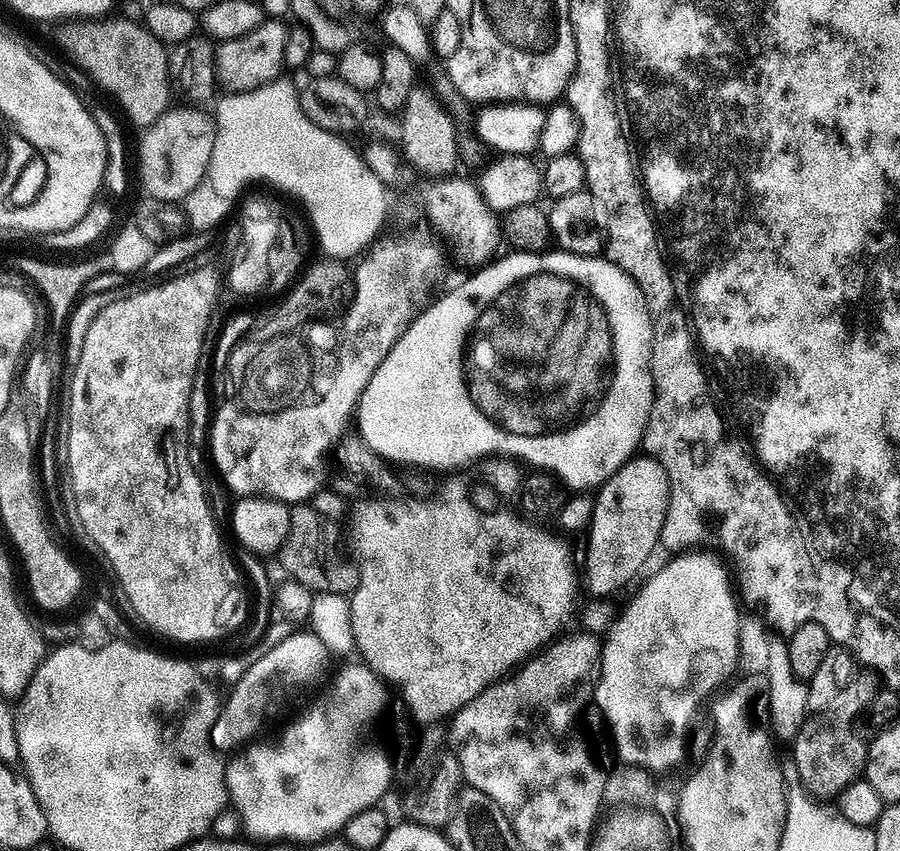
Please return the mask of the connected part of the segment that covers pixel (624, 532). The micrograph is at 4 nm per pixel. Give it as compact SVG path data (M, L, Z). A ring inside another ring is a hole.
M647 454L633 456L605 484L600 485L594 496L592 523L586 529L588 549L584 552L584 568L582 564L582 584L588 587L589 597L612 598L615 592L622 591L643 570L644 563L660 544L669 495L666 470Z

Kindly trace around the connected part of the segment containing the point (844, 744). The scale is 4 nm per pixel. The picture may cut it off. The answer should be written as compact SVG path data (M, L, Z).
M837 703L823 712L805 715L796 731L796 739L790 744L796 776L800 779L799 787L820 802L835 801L840 792L850 786L850 782L861 779L868 757L865 737L860 737L852 725L856 712L844 703Z

